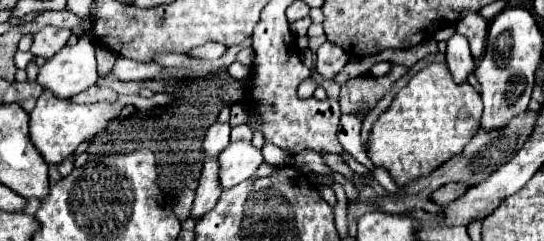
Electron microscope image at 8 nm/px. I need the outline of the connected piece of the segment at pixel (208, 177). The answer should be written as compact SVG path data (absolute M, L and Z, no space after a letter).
M207 156L205 164L203 164L203 170L201 170L191 218L199 220L207 210L211 210L217 204L217 198L221 196L221 190L223 190L223 186L219 182L219 158L217 156Z

